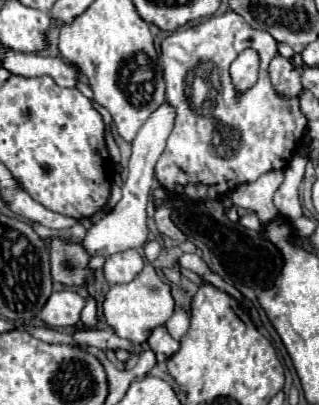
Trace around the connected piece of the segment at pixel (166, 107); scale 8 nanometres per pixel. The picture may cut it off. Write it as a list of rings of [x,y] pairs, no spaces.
[[[163,102],[141,126],[133,140],[133,154],[129,158],[129,172],[127,180],[123,182],[123,198],[117,202],[117,206],[107,212],[101,220],[93,222],[91,228],[87,228],[85,238],[81,240],[81,246],[89,256],[111,256],[115,252],[123,252],[127,248],[139,248],[147,242],[147,204],[153,190],[153,170],[155,162],[161,156],[165,148],[165,140],[173,130],[175,122],[175,108],[169,102]]]

